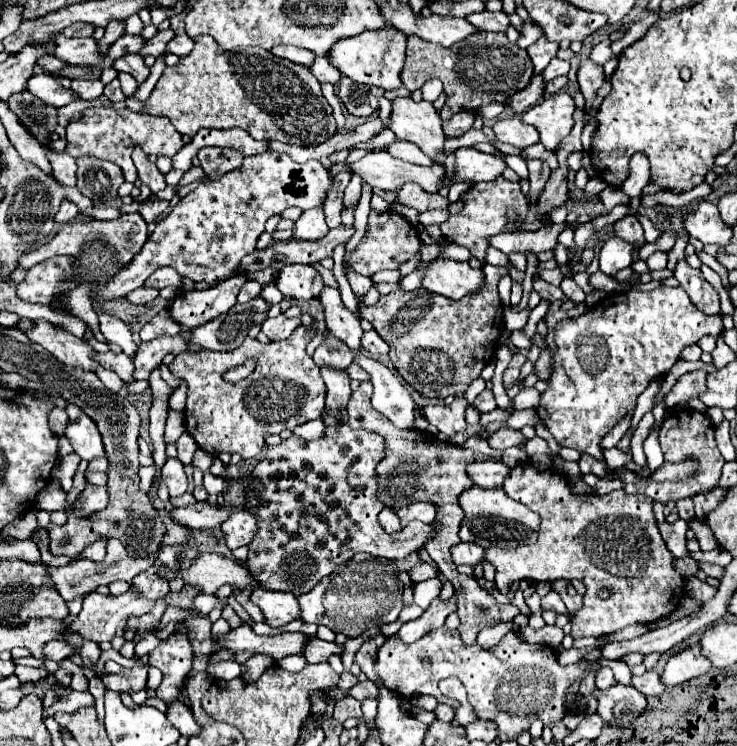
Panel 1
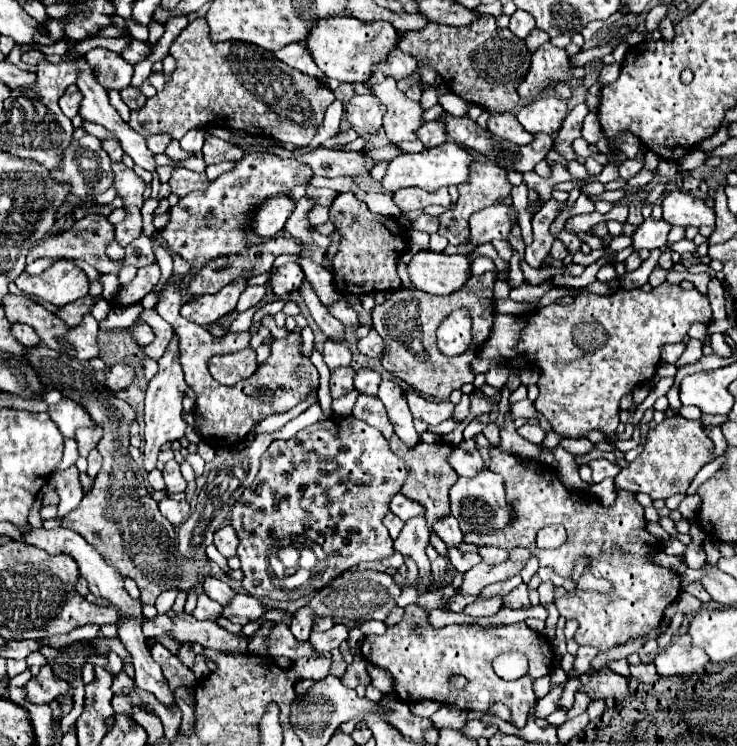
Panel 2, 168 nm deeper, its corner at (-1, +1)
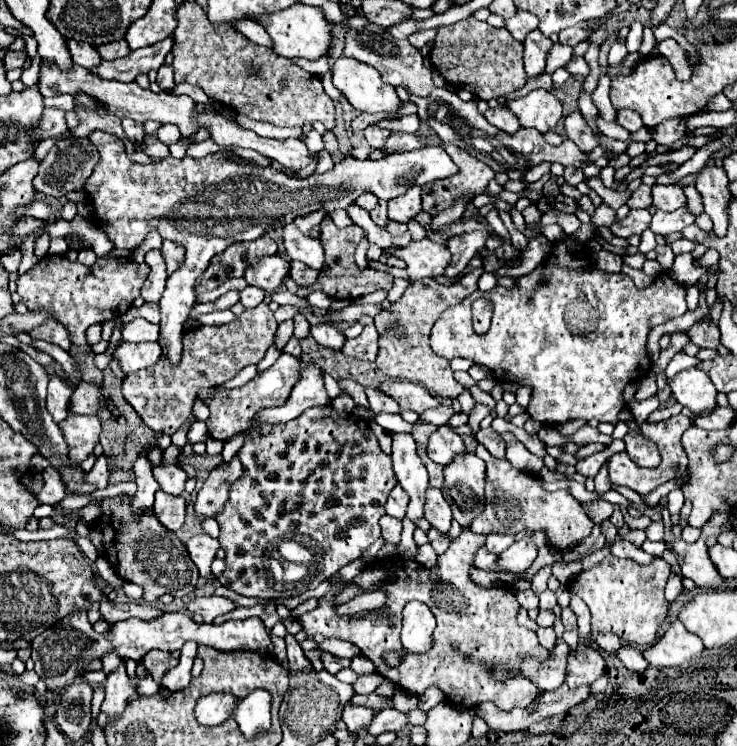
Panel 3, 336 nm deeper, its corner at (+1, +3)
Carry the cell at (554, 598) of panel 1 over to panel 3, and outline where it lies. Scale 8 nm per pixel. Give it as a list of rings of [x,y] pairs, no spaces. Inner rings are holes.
[[[544,566],[544,568],[540,568],[540,570],[534,574],[534,578],[532,578],[532,590],[534,590],[536,594],[542,594],[542,592],[546,590],[546,582],[548,582],[550,574],[552,574],[552,566]]]

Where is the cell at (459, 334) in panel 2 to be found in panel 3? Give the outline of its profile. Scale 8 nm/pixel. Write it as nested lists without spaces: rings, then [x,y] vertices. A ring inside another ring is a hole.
[[[580,224],[580,228],[572,236],[564,234],[560,242],[554,242],[544,264],[540,264],[534,272],[516,278],[516,284],[512,288],[494,286],[490,292],[486,292],[486,298],[490,298],[494,304],[492,326],[486,334],[476,334],[470,322],[470,304],[478,296],[484,296],[484,292],[476,290],[474,296],[468,296],[466,300],[462,300],[462,304],[456,304],[442,312],[432,328],[432,350],[448,360],[456,356],[470,358],[476,364],[488,368],[496,380],[500,374],[502,380],[530,386],[532,394],[526,410],[530,418],[540,424],[558,426],[574,418],[596,418],[598,422],[618,424],[618,412],[624,408],[622,392],[626,384],[642,378],[650,370],[650,358],[646,356],[646,336],[650,332],[648,320],[656,312],[664,312],[670,318],[684,314],[688,310],[686,288],[672,280],[668,272],[660,272],[650,286],[640,290],[634,286],[632,278],[622,272],[610,274],[598,270],[596,266],[592,266],[594,262],[588,254],[576,252],[576,248],[586,248],[594,234],[596,230],[592,224]]]

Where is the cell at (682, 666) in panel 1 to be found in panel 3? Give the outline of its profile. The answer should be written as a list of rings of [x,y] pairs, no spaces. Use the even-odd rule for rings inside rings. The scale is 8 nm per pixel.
[[[674,620],[664,636],[644,650],[644,658],[652,666],[678,666],[696,658],[702,650],[702,640],[688,632],[680,620]]]

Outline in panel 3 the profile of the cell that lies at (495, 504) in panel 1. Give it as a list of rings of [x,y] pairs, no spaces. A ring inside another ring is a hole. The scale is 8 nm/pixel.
[[[464,452],[444,466],[444,498],[452,508],[452,516],[460,526],[470,526],[470,520],[482,512],[486,468],[476,454]]]

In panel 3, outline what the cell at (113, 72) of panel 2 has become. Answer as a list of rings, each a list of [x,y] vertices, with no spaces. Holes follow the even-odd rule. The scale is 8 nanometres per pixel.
[[[66,40],[66,46],[68,46],[68,52],[70,52],[72,60],[76,64],[84,66],[84,68],[94,68],[102,62],[100,54],[90,44],[82,44],[82,42],[76,42],[76,40]]]

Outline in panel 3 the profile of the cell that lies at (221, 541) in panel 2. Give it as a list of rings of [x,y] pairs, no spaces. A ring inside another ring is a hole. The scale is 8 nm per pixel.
[[[198,534],[198,536],[192,536],[184,546],[186,546],[192,562],[198,566],[200,576],[208,579],[206,585],[211,585],[214,580],[209,577],[210,568],[208,566],[212,564],[212,560],[216,556],[216,550],[220,548],[220,542],[206,536],[206,534]]]

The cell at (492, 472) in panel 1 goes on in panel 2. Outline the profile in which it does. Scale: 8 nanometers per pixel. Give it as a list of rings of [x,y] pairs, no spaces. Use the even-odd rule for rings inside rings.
[[[462,440],[454,448],[454,452],[448,458],[448,462],[452,462],[452,468],[458,472],[458,476],[464,476],[464,478],[478,476],[486,466],[474,440]]]

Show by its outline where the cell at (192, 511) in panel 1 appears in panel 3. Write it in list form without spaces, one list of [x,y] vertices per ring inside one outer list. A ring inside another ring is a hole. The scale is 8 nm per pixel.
[[[162,490],[156,492],[154,502],[154,516],[162,526],[176,532],[184,524],[184,498],[182,496],[170,496]]]

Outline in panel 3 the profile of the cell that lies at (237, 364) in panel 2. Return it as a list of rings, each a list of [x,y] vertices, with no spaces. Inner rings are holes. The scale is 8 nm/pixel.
[[[262,302],[256,308],[244,310],[230,324],[196,326],[188,332],[184,330],[180,364],[170,364],[168,358],[162,356],[154,366],[128,374],[122,382],[122,396],[150,430],[172,436],[192,412],[192,406],[188,406],[188,396],[196,398],[202,388],[218,386],[234,378],[244,366],[258,364],[272,346],[276,328],[278,322],[274,312]]]

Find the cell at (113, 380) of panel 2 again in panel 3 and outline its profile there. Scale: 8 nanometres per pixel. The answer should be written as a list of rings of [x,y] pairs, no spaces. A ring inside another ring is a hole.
[[[80,382],[68,404],[68,412],[72,414],[96,414],[102,408],[102,388],[92,382]]]

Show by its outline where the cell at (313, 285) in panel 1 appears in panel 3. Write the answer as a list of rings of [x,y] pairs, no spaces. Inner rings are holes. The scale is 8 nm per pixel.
[[[274,254],[274,256],[266,256],[266,258],[260,258],[254,264],[250,264],[244,270],[244,280],[250,286],[272,292],[282,284],[282,280],[288,276],[288,272],[290,272],[290,264],[282,256]]]

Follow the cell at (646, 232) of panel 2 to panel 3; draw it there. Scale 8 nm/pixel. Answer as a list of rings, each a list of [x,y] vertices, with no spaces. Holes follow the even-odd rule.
[[[682,206],[680,210],[674,210],[674,212],[656,212],[652,216],[652,224],[650,224],[650,230],[654,234],[662,234],[662,236],[668,236],[672,232],[680,232],[682,228],[690,226],[692,222],[696,220],[696,216],[688,210],[688,206]]]

